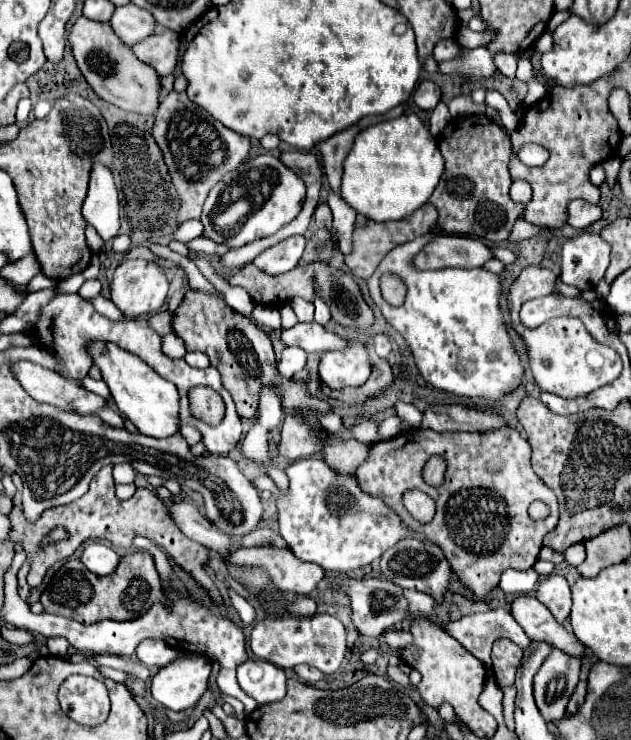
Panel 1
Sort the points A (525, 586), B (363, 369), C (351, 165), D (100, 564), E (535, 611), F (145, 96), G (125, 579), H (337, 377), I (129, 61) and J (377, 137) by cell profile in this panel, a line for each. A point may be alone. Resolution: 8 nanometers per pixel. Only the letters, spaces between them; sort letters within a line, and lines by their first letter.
A
B H
C J
D
E
F I
G

